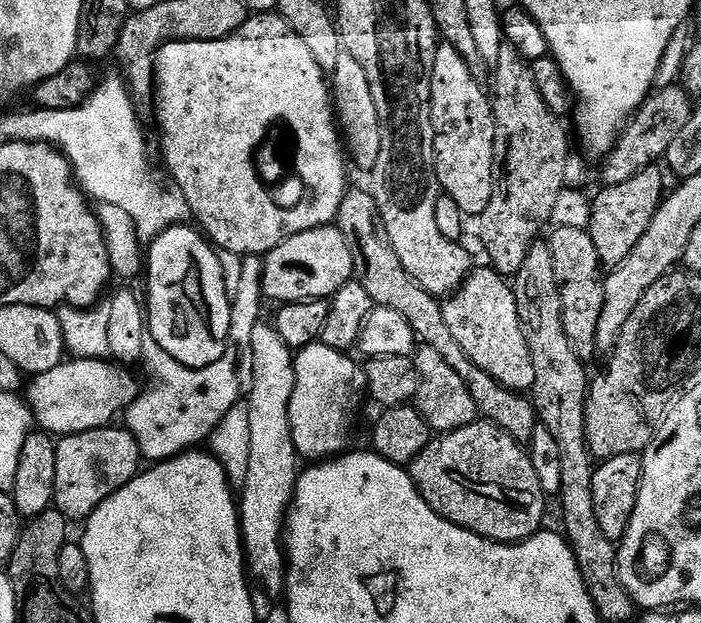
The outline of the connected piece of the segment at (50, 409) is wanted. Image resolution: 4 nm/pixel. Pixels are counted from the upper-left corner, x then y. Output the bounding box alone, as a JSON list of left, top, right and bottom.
[26,358,142,438]

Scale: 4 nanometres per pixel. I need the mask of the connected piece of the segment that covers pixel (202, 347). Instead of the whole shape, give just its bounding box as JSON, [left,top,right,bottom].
[146,227,232,368]

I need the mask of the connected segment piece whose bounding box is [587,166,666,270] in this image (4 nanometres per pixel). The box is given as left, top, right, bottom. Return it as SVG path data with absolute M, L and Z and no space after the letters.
M656 166L646 168L626 182L601 187L601 192L591 197L592 213L587 232L593 239L598 258L605 269L611 270L625 261L630 250L638 246L642 234L646 234L650 222L654 222L654 214L659 210L661 199L666 192L665 173L660 173L659 170Z

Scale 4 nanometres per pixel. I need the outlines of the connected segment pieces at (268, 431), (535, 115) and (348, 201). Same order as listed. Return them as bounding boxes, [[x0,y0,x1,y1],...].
[[238,322,298,597],[478,43,570,278],[334,186,538,445]]

